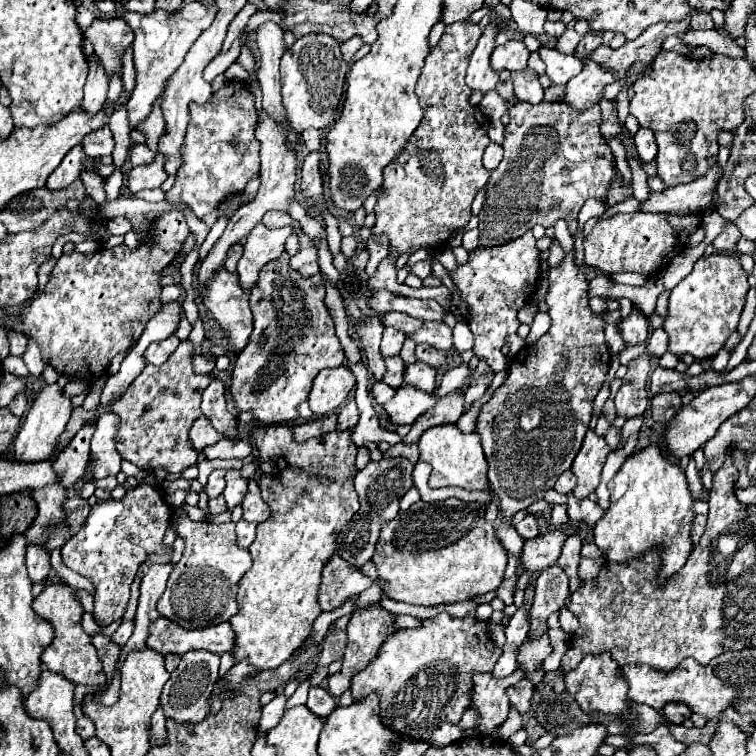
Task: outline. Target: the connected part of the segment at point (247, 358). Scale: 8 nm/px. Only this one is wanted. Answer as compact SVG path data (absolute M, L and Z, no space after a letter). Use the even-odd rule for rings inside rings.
M281 253L277 261L267 263L259 273L259 283L251 291L251 311L253 311L253 323L255 329L251 333L251 339L247 347L239 353L233 369L231 379L231 395L237 403L239 411L251 411L253 421L261 425L283 425L289 421L299 419L297 407L307 401L309 389L317 373L325 367L339 367L345 361L343 349L339 345L339 339L335 335L335 323L325 307L325 287L323 279L317 273L311 279L303 279L297 271L289 267L289 255ZM261 339L267 339L267 343L261 347Z

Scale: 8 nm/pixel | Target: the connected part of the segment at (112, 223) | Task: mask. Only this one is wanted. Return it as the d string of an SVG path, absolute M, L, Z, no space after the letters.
M123 216L109 219L106 223L107 230L111 235L124 236L132 229L131 223Z

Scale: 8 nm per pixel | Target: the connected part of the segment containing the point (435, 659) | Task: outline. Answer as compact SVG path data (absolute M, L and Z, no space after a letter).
M473 611L473 615L467 615L463 619L451 617L449 613L439 613L431 619L423 619L421 625L415 629L395 631L383 643L383 649L379 649L379 659L371 661L371 665L367 665L363 671L355 673L355 677L351 679L351 693L355 699L361 699L369 693L379 693L383 723L401 735L427 741L429 733L433 729L437 729L441 721L457 723L461 719L461 715L467 711L467 707L471 703L473 673L493 671L499 657L501 657L501 649L491 641L491 637L487 633L487 623L475 619L475 611Z

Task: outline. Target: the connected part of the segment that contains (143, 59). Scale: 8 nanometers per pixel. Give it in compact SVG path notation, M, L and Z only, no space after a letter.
M193 1L183 5L179 13L167 13L165 9L153 11L153 15L137 15L137 13L125 13L123 19L131 25L135 31L133 41L133 55L135 55L135 71L137 71L137 85L135 91L127 103L127 115L129 115L129 129L137 129L141 121L151 113L155 101L161 97L167 79L177 71L177 67L183 63L189 47L193 41L213 23L217 13L217 5L203 5L201 1Z

